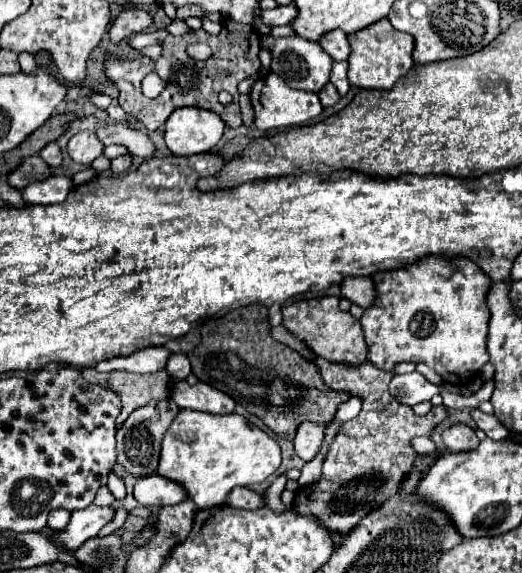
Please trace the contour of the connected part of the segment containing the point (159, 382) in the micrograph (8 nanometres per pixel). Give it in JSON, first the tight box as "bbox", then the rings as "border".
{"bbox":[82,368,172,426],"border":[[[94,368],[82,370],[84,378],[102,378],[100,384],[112,386],[122,398],[122,412],[118,416],[118,426],[140,406],[146,406],[152,400],[164,400],[172,394],[170,374],[166,370],[156,374],[132,374],[132,372],[112,372],[98,374]]]}

